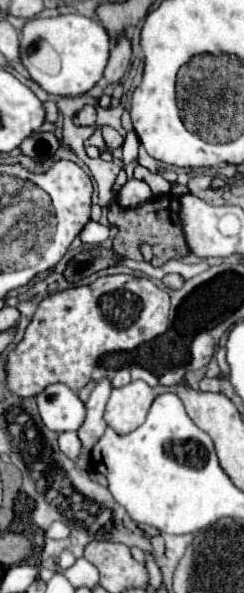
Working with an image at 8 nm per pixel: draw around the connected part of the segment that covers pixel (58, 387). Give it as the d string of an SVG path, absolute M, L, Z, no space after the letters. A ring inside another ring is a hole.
M63 383L49 385L45 391L37 395L39 415L55 433L77 431L85 419L85 407L81 399Z

